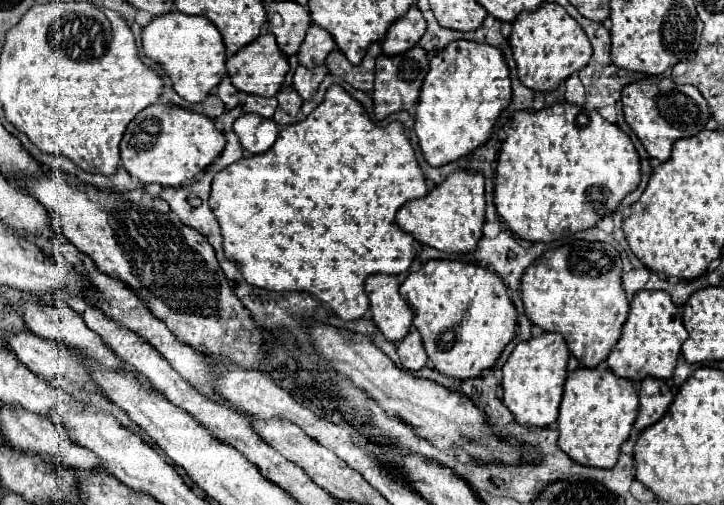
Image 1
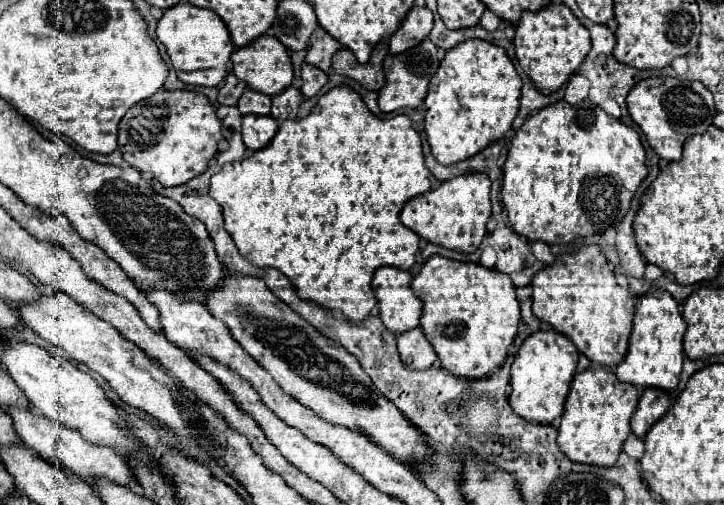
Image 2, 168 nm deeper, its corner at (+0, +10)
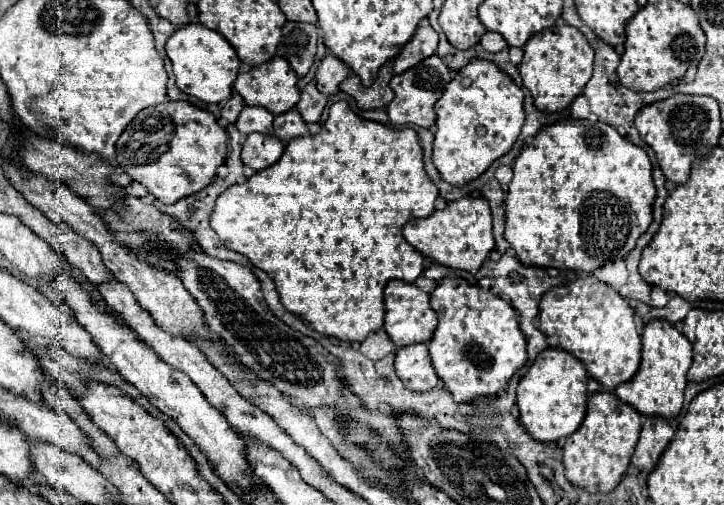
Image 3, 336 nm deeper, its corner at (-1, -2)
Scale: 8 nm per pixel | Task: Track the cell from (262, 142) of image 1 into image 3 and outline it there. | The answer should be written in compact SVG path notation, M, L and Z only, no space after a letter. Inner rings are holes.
M249 134L243 144L241 160L245 166L251 166L255 172L259 172L275 164L283 154L283 150L285 150L285 144L277 136Z

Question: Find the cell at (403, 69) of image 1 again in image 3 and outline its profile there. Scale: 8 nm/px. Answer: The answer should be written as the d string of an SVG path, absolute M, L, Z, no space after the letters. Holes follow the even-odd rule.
M437 54L425 58L421 64L409 68L403 74L395 74L391 78L391 90L395 92L395 98L387 106L387 114L389 114L391 124L417 124L423 128L433 126L435 124L433 104L439 100L439 96L443 94L443 88L449 84L449 80L453 76L455 74L441 62L441 58Z

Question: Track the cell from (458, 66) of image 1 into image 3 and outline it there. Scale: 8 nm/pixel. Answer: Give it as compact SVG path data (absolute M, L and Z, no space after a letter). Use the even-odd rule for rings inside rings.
M471 60L463 66L455 78L443 90L443 96L435 102L435 142L433 142L433 164L441 178L449 184L467 184L469 180L481 176L497 158L507 154L515 144L521 126L525 122L523 114L523 92L497 64L487 60Z

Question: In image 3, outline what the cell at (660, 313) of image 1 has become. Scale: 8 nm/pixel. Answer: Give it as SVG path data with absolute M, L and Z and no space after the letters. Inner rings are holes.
M657 318L645 324L641 342L643 342L643 354L639 370L629 382L619 384L615 394L619 400L631 404L641 414L661 416L661 418L677 416L683 406L683 392L687 386L687 370L691 366L693 346L671 322Z

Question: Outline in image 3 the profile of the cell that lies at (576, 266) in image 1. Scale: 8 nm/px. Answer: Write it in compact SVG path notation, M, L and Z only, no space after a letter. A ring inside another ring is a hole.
M595 276L577 278L543 294L539 306L539 330L545 336L557 336L559 346L577 356L585 364L589 376L603 386L609 386L607 390L631 380L639 368L641 338L633 320L633 308L623 296Z

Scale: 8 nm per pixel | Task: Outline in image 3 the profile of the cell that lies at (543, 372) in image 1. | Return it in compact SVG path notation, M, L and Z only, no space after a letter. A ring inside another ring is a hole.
M545 348L533 366L519 380L517 408L525 430L539 442L557 442L573 434L585 416L587 402L587 370L583 364L561 348Z

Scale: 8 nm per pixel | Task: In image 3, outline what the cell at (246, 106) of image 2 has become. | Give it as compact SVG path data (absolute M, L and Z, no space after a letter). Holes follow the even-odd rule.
M245 106L235 126L239 128L241 134L251 134L251 132L273 134L273 114L257 106Z

